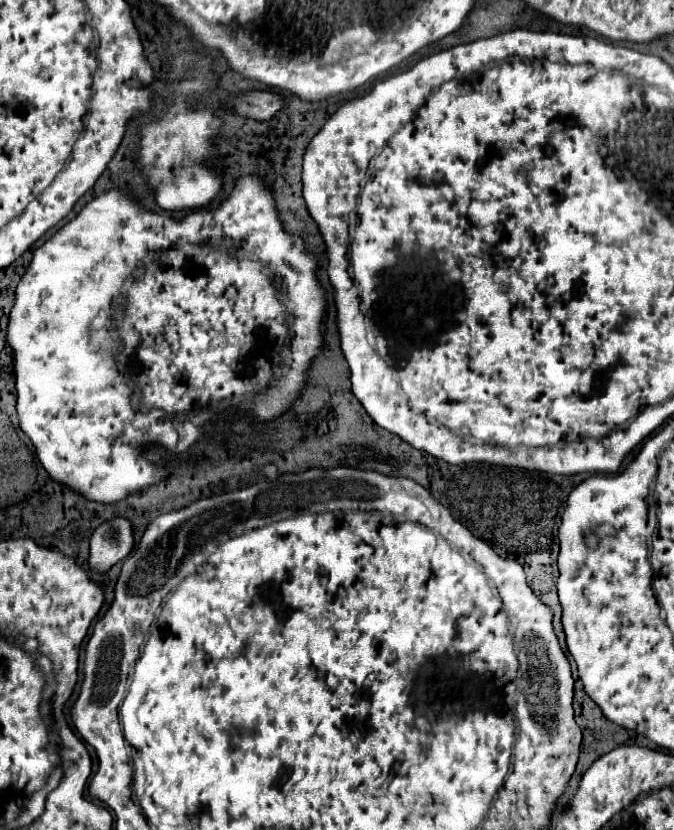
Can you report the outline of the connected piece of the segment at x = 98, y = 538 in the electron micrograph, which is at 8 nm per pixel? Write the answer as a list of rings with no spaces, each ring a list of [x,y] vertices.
[[[124,517],[104,521],[90,539],[90,567],[108,571],[114,563],[122,561],[134,547],[132,523]]]

